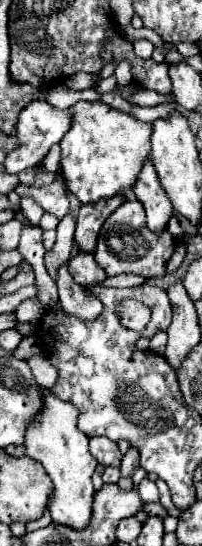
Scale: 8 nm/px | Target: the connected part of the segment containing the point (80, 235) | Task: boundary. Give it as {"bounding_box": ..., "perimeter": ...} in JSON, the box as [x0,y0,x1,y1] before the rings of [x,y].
{"bounding_box":[74,196,124,252],"perimeter":[[[114,196],[96,204],[84,204],[78,212],[74,240],[82,252],[94,252],[98,232],[104,220],[124,202],[124,196]]]}

